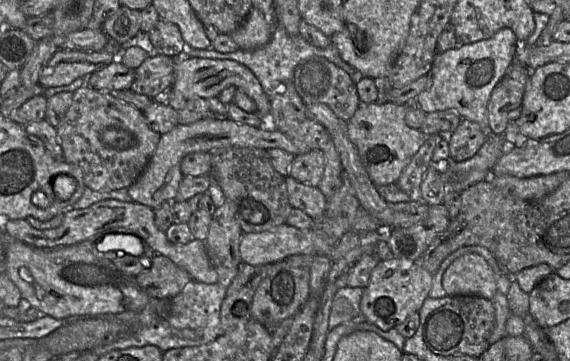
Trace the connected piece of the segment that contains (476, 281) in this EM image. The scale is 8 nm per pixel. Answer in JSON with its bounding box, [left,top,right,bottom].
[442,253,497,300]

